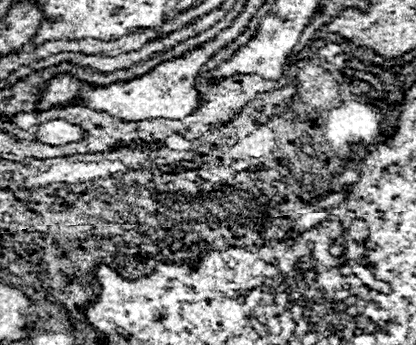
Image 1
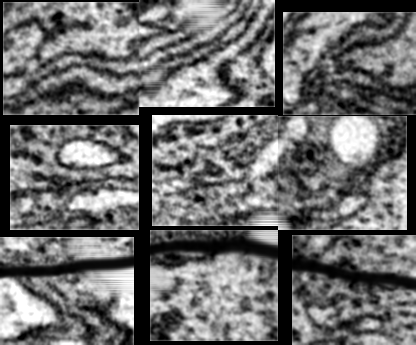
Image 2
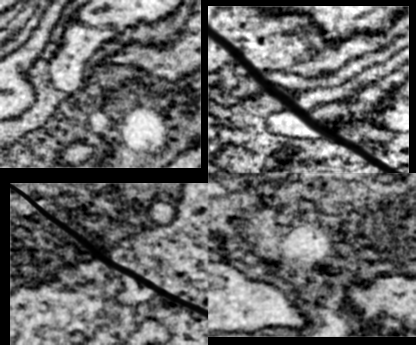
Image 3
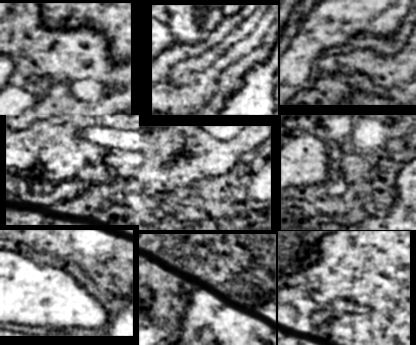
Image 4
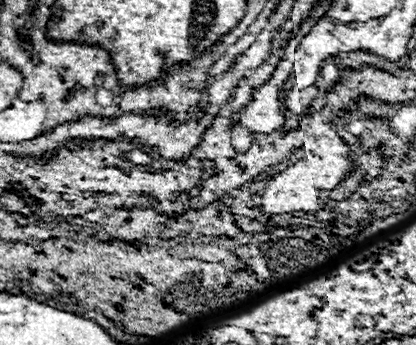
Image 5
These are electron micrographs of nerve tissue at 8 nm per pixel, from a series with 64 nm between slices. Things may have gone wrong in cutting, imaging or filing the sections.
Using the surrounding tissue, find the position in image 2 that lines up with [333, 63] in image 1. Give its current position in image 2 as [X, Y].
[347, 82]

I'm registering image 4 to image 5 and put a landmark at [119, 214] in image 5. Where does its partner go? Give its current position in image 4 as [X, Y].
[115, 198]

